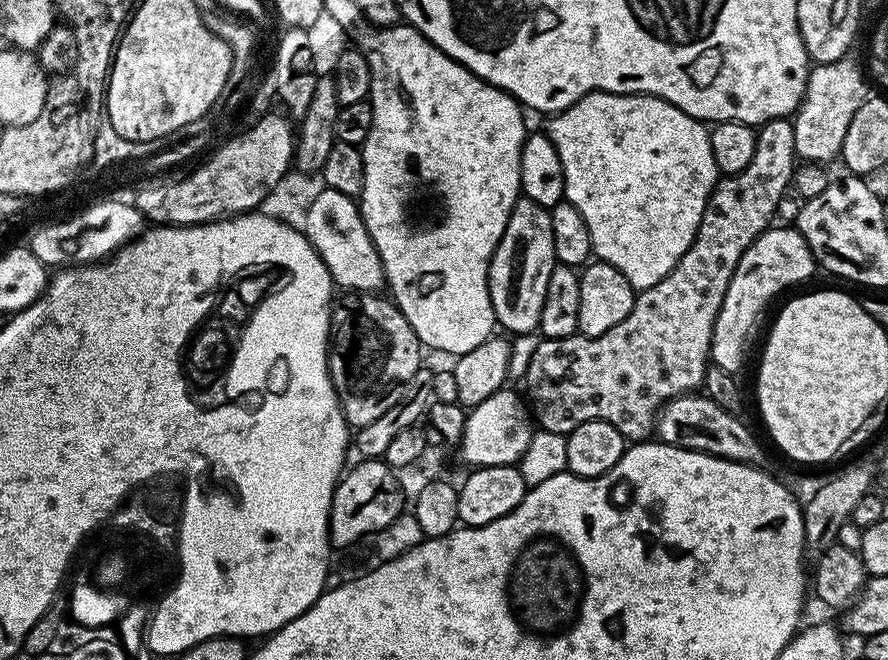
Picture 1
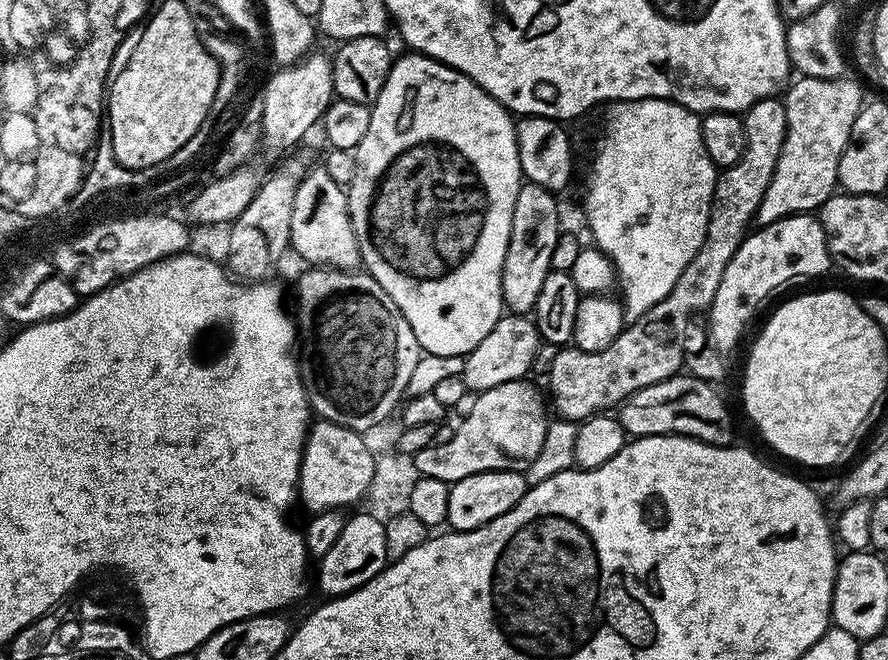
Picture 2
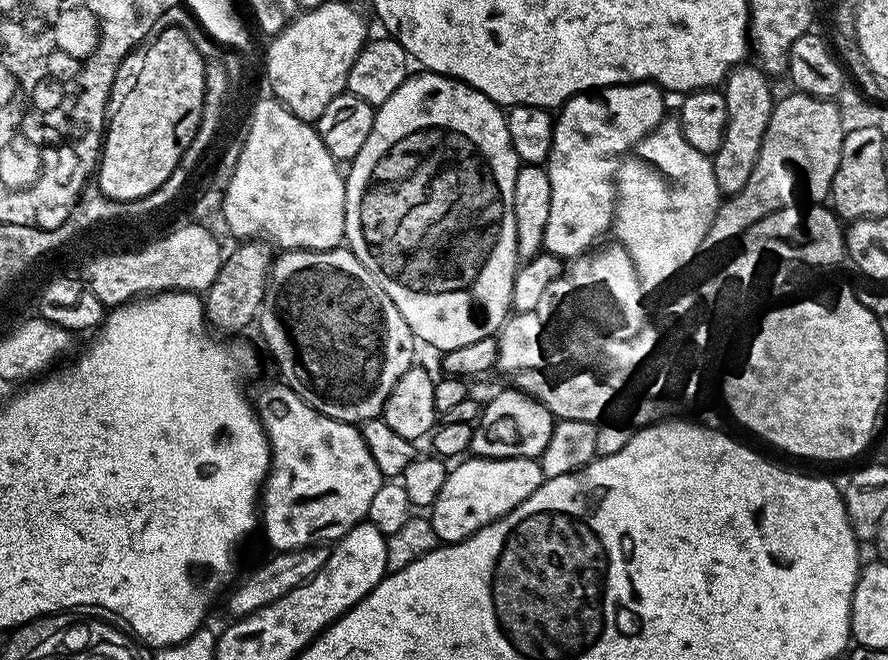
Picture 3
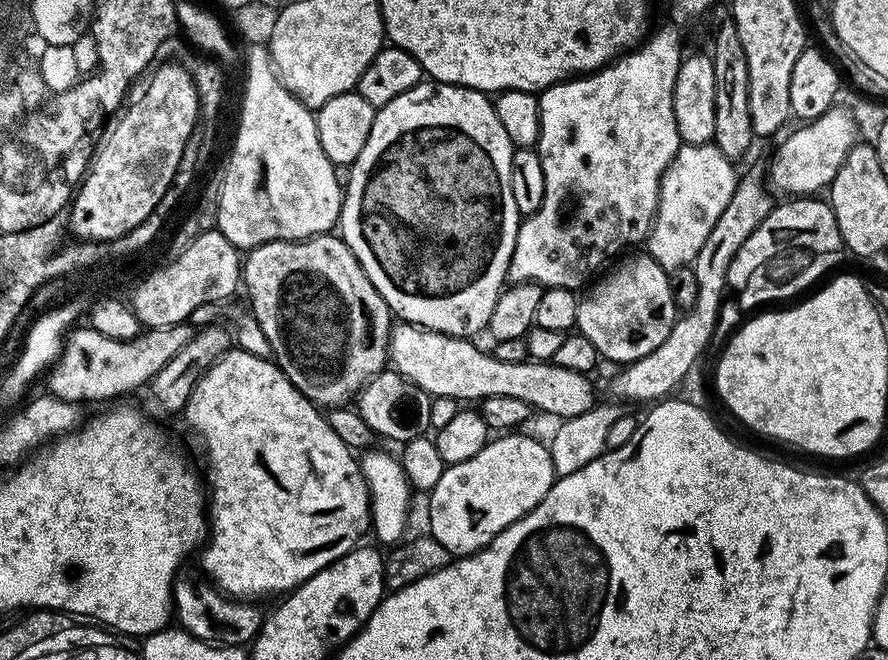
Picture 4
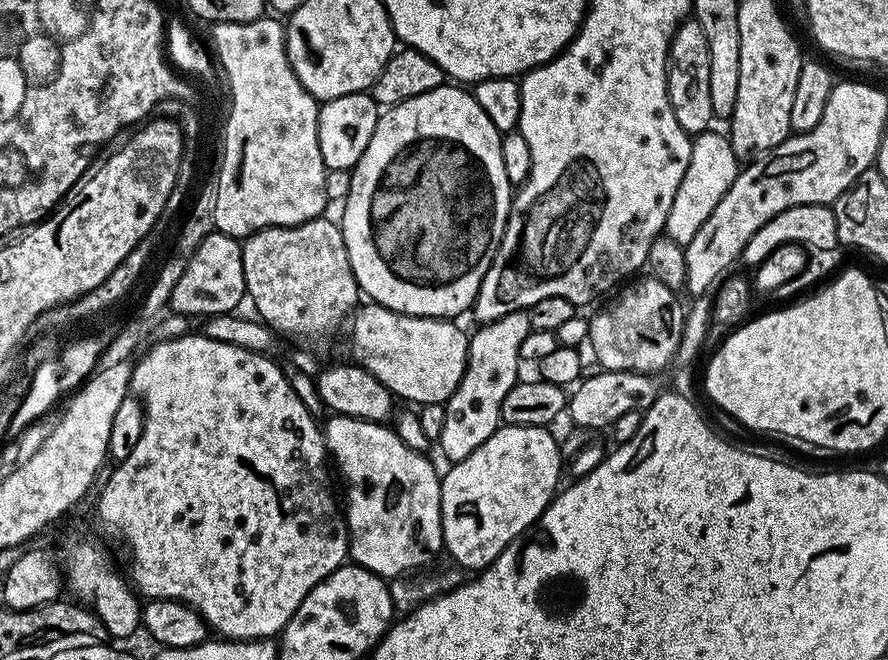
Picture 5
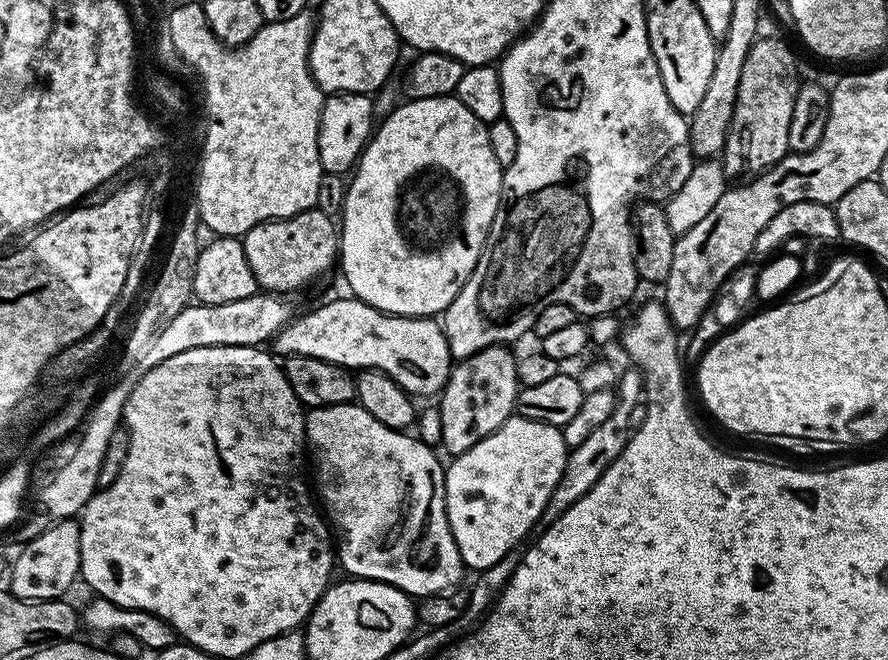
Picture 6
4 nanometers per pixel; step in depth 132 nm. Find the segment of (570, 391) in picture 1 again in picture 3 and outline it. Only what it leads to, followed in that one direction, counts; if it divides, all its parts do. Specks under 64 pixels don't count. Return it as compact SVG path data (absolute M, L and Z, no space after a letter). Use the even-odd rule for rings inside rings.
M740 64L737 68L735 65L722 81L728 121L722 146L715 156L711 157L711 162L714 166L714 178L718 182L721 193L728 198L737 196L750 182L754 162L758 162L760 157L766 126L772 117L774 103L772 88L768 85L767 78L764 77L765 69L753 64Z

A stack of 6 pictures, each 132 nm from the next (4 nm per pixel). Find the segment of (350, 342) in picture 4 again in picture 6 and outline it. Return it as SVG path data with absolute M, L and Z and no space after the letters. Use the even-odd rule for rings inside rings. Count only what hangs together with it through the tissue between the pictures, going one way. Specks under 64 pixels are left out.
M318 208L285 220L255 224L242 238L246 262L254 270L257 285L268 294L289 294L327 274L338 260L338 224Z

